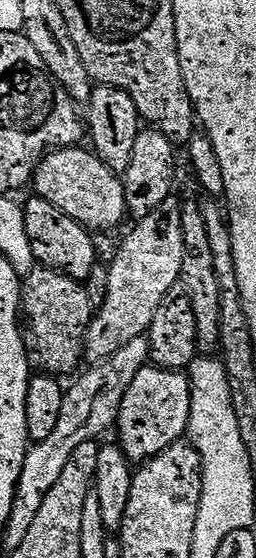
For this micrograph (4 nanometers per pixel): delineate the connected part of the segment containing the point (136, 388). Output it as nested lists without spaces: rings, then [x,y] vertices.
[[[153,364],[136,372],[136,380],[128,384],[128,392],[124,392],[122,406],[118,409],[116,431],[121,453],[137,464],[145,464],[168,447],[181,443],[190,428],[189,393],[190,383],[185,373],[160,370]]]

